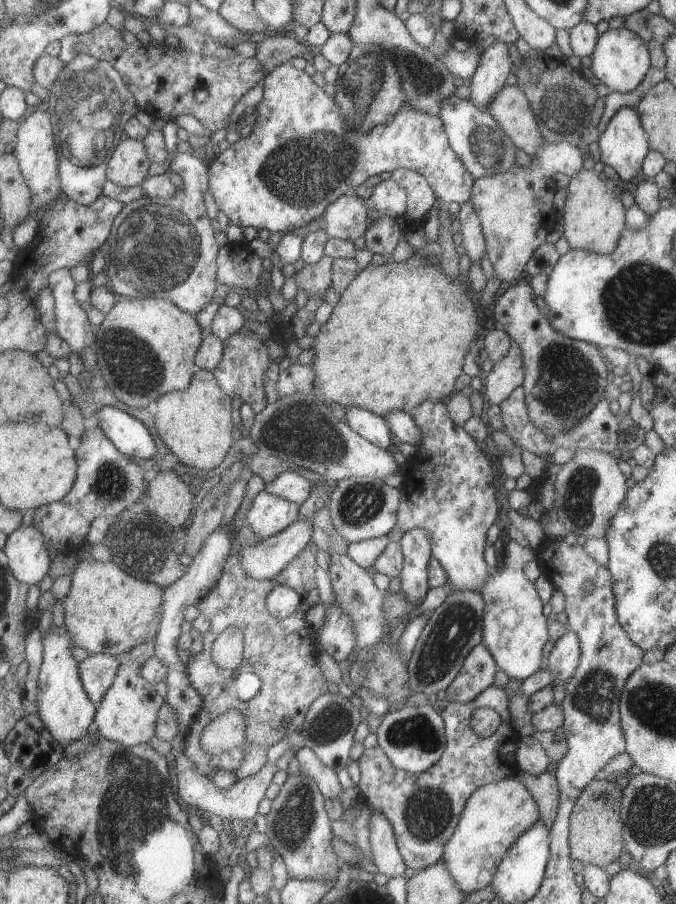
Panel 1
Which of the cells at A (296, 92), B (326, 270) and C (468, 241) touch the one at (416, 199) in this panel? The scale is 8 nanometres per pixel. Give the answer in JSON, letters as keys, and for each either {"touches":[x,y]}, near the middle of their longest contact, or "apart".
{"A":{"touches":[417,173]},"B":"apart","C":"apart"}

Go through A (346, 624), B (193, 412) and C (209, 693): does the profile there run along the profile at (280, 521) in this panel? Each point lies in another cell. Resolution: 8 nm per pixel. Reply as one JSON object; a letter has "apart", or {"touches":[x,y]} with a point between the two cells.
{"A":"apart","B":"apart","C":{"touches":[252,529]}}

